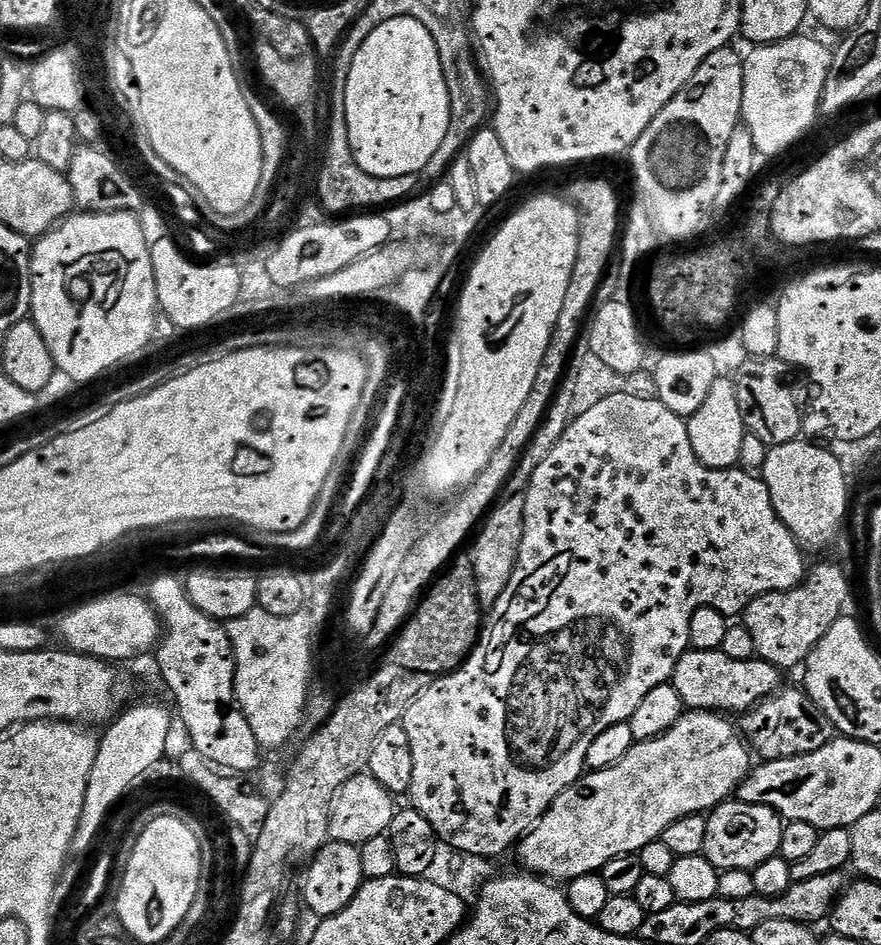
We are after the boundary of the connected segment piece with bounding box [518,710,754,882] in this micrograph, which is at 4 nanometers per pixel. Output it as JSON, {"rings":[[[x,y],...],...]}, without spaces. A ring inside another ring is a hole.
{"rings":[[[685,711],[678,723],[657,740],[633,743],[631,750],[614,766],[581,776],[572,787],[558,794],[536,827],[519,841],[521,866],[548,880],[567,882],[582,874],[599,872],[606,862],[619,856],[639,854],[650,842],[661,839],[666,826],[678,822],[678,818],[707,814],[725,803],[754,764],[745,737],[743,740],[728,720],[731,719],[714,712]]]}

